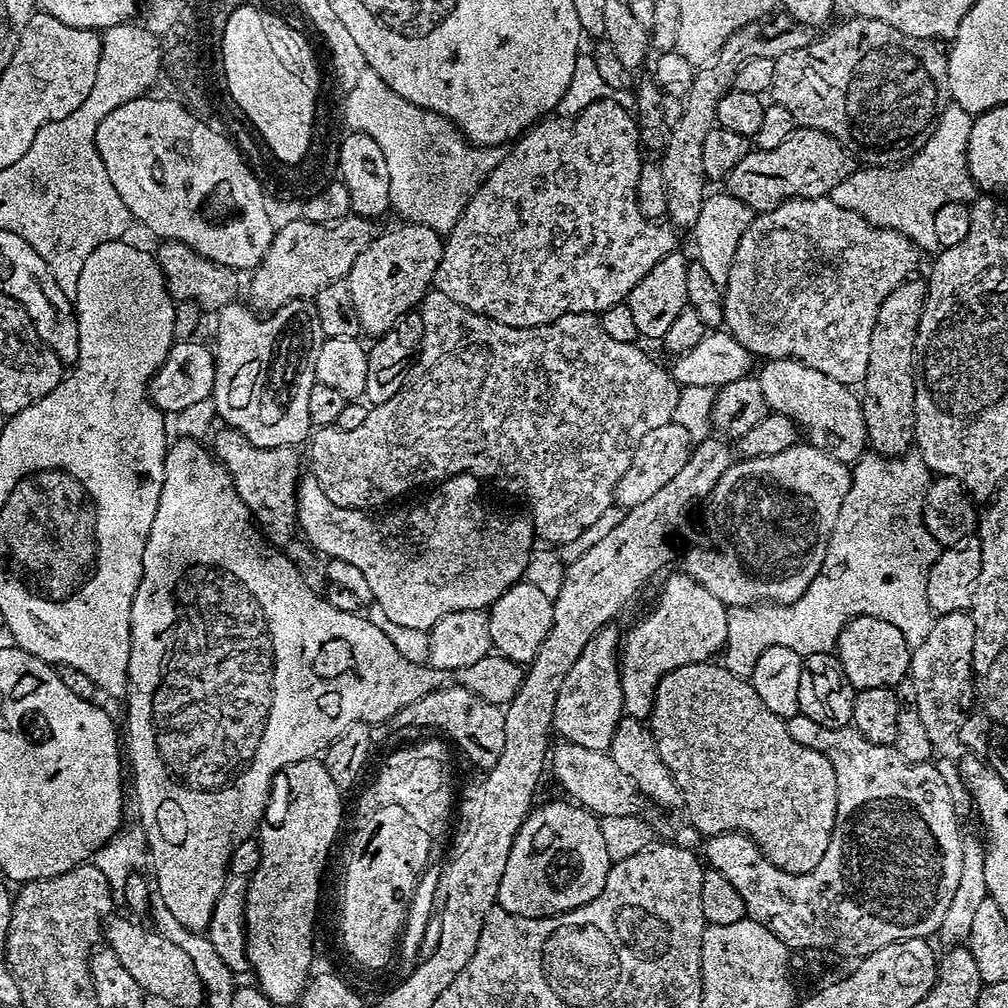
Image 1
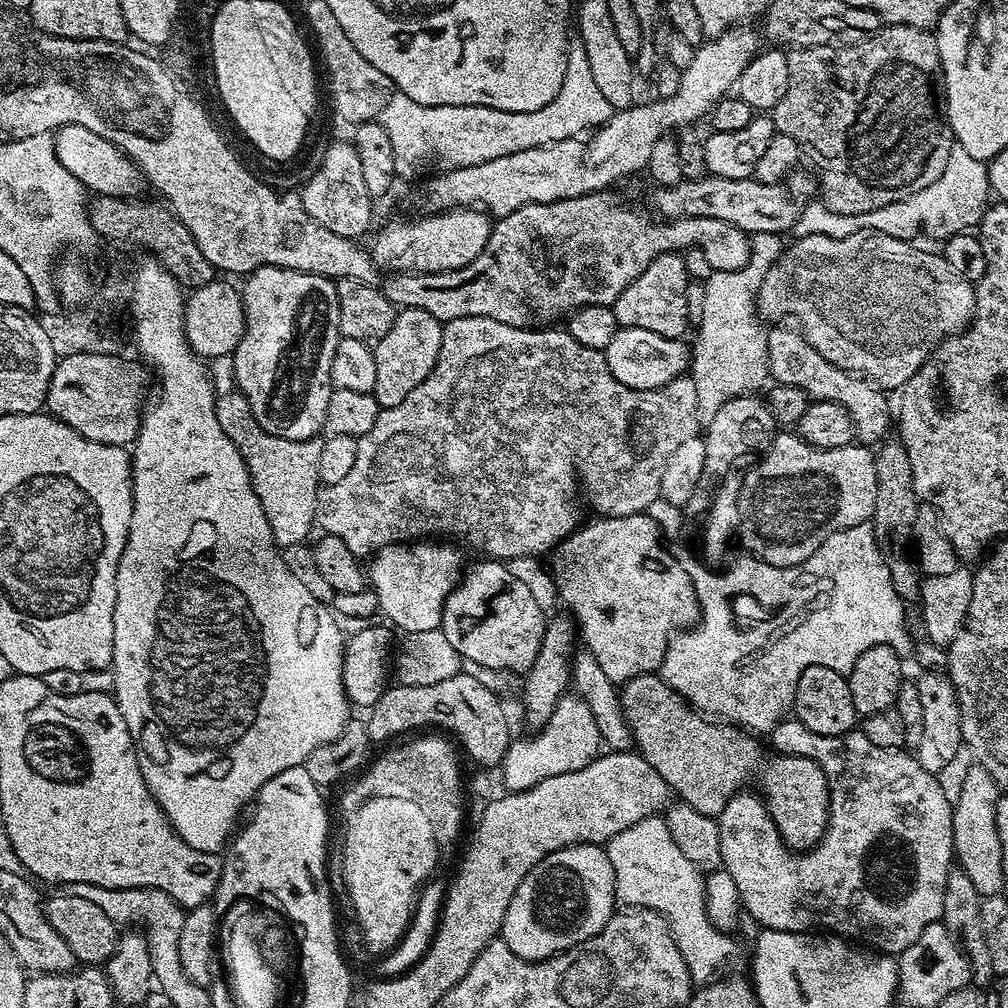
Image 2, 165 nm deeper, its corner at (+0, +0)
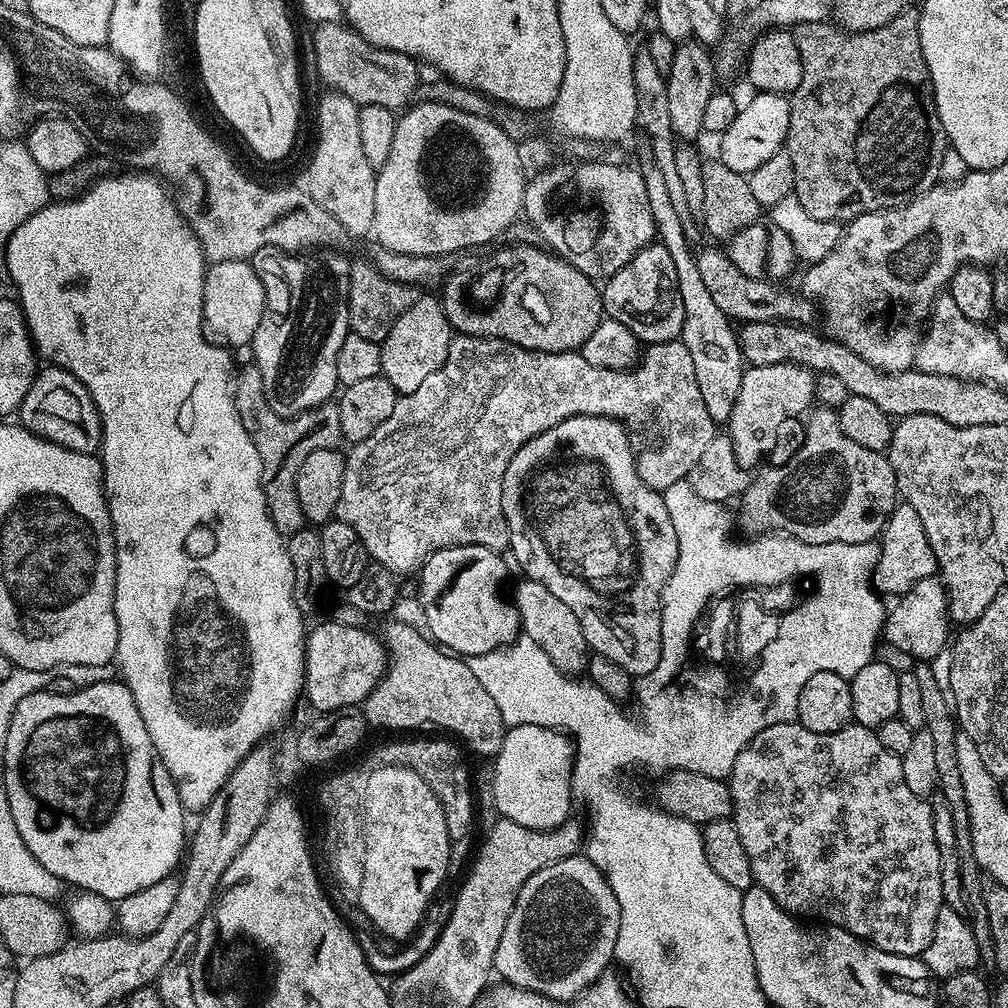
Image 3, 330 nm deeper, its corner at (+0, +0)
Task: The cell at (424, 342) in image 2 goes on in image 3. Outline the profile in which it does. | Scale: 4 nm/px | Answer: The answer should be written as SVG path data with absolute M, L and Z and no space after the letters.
M432 294L417 295L414 306L390 326L390 334L380 343L382 354L382 366L380 375L394 386L397 394L407 394L418 390L434 370L438 370L446 362L446 354L450 350L450 342L454 335L454 329L444 313L444 305Z

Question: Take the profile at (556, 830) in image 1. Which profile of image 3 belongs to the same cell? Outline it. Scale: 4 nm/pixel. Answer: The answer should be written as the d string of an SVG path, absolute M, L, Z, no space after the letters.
M580 854L566 858L565 860L559 860L550 866L546 866L542 870L538 870L538 874L531 876L526 882L526 886L522 886L522 890L518 894L518 898L512 907L510 918L506 922L506 930L502 930L502 942L498 942L496 963L494 965L495 975L499 977L501 981L513 984L519 988L525 988L531 992L537 992L543 996L548 996L551 1000L572 1000L580 995L584 989L591 986L598 977L603 976L609 965L613 963L619 929L620 907L618 906L618 898L614 898L614 890L610 890L608 879L598 870L598 866L594 866L588 859Z

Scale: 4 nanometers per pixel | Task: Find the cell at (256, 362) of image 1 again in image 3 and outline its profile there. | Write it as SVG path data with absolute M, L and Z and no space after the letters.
M263 248L251 258L265 290L264 313L251 344L254 360L262 374L262 386L270 410L279 416L301 416L311 408L329 403L337 391L336 363L338 350L348 337L348 265L347 259L328 254L323 260L320 254L289 254L278 248Z

